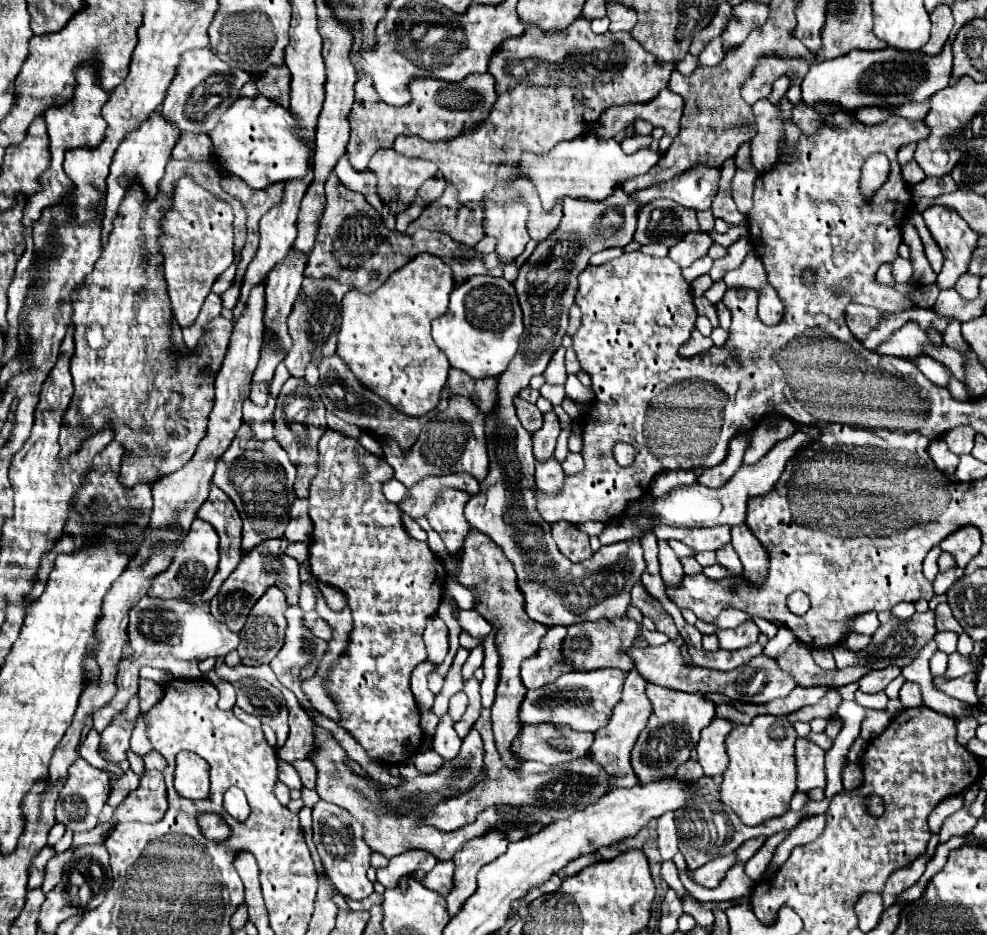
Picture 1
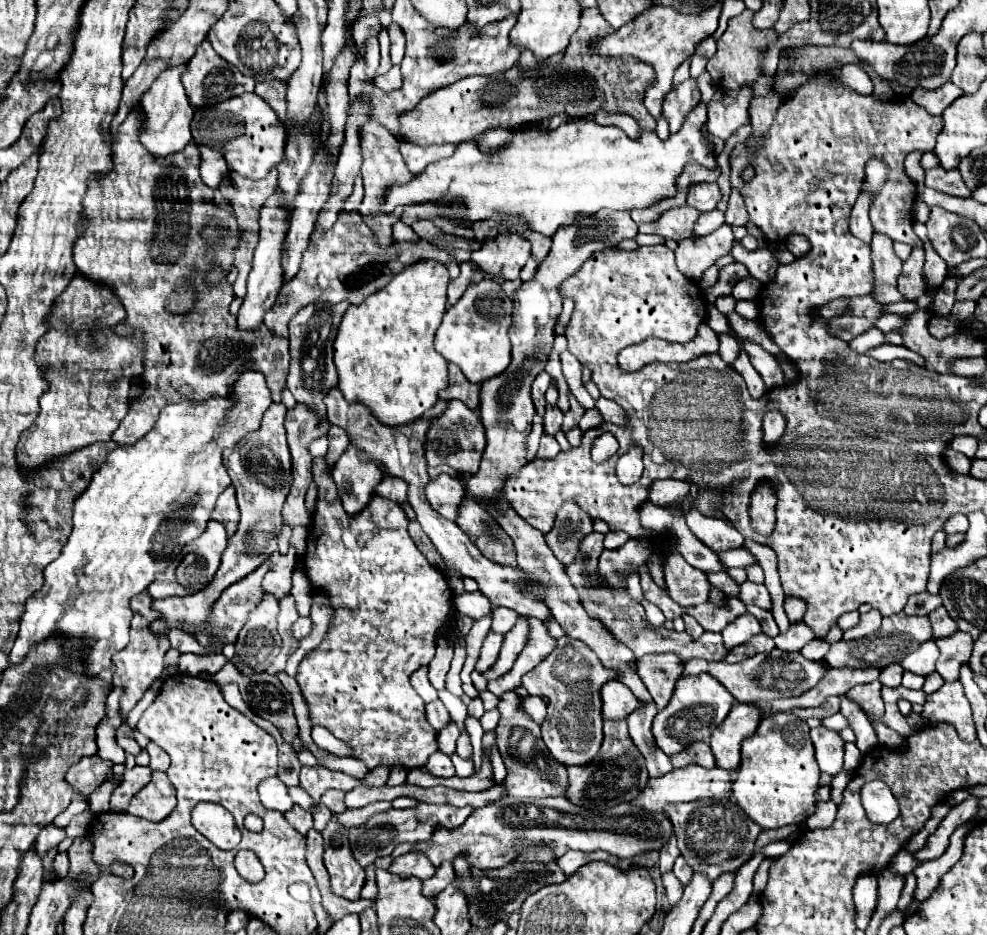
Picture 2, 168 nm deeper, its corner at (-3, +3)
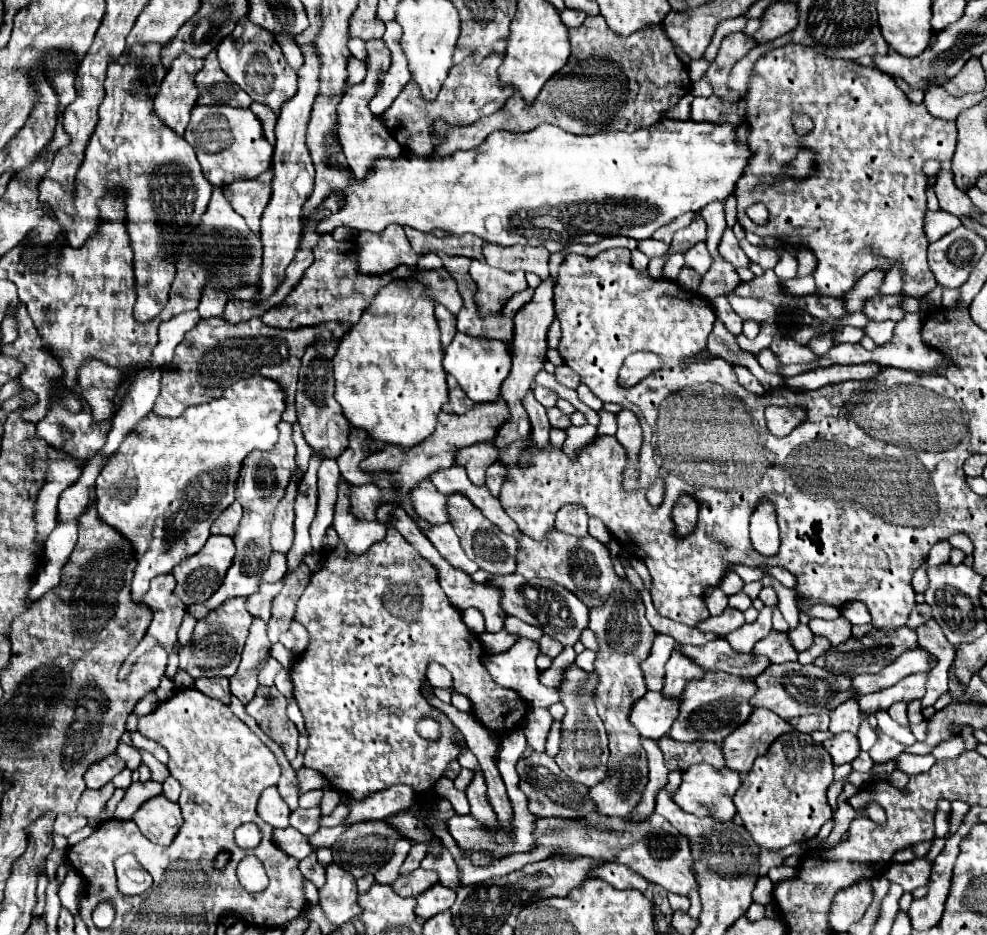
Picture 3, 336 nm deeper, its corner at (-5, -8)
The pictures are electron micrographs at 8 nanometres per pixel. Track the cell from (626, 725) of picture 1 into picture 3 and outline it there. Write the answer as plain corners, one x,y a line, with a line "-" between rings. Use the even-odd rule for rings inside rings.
673,652
669,662
665,664
665,680
663,680
663,690
661,694
667,698
677,698
681,696
685,684
689,684
689,680
697,680
701,678
705,672
695,666
689,658
685,658
679,652

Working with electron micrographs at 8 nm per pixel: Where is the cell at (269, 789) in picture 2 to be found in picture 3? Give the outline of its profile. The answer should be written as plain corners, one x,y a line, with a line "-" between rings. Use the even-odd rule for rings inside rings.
275,786
265,788
265,792
261,794
261,800
257,804
257,812
273,828
285,828
285,826
289,826
289,814
291,814
291,810
281,800
281,796
279,796
279,792
277,792

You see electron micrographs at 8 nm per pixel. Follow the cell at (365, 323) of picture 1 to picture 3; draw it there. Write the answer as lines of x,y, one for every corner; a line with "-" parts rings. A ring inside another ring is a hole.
399,280
399,282
389,282
387,286
383,286
377,296
373,298
373,302
369,304
369,308
365,308
361,320
341,338
339,346
337,346
337,354
335,354
335,360
333,360
333,376
335,376
335,400
341,404
343,408
343,414
347,416
347,420
351,422
353,428
363,428
367,430
375,440
381,440
381,442
391,442
391,444
397,444
397,446
415,446
419,444
421,440
425,440
433,430
435,430
435,424
437,424
437,414
441,412
441,406
447,402
447,372
443,370
443,364
441,364
441,356
443,356
443,346
441,346
441,332
439,332
439,324
437,324
437,318
435,318
435,300
431,298
431,288
423,286
421,282
417,280

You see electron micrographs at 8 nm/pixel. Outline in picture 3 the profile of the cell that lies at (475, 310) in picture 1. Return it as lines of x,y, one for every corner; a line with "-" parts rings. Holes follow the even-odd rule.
457,332
453,342
443,350
443,368
447,374
455,376
459,386
473,402
491,402
499,398
499,388
511,372
511,352
509,346
501,340

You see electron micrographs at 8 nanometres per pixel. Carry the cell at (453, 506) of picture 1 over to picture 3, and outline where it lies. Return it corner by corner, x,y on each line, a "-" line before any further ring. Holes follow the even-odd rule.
423,480
421,484
417,484
417,488
411,490
411,502
413,502
415,512
435,526
449,522
445,500
447,498
441,496
441,492
437,492
437,488
429,484
429,480

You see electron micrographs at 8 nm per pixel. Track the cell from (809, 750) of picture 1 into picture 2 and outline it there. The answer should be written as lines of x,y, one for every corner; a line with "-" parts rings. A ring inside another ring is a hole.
817,727
817,729
811,729
811,739
815,745
815,757
821,773
837,775
843,767
843,751
845,751
843,749
845,741
841,739
839,731

